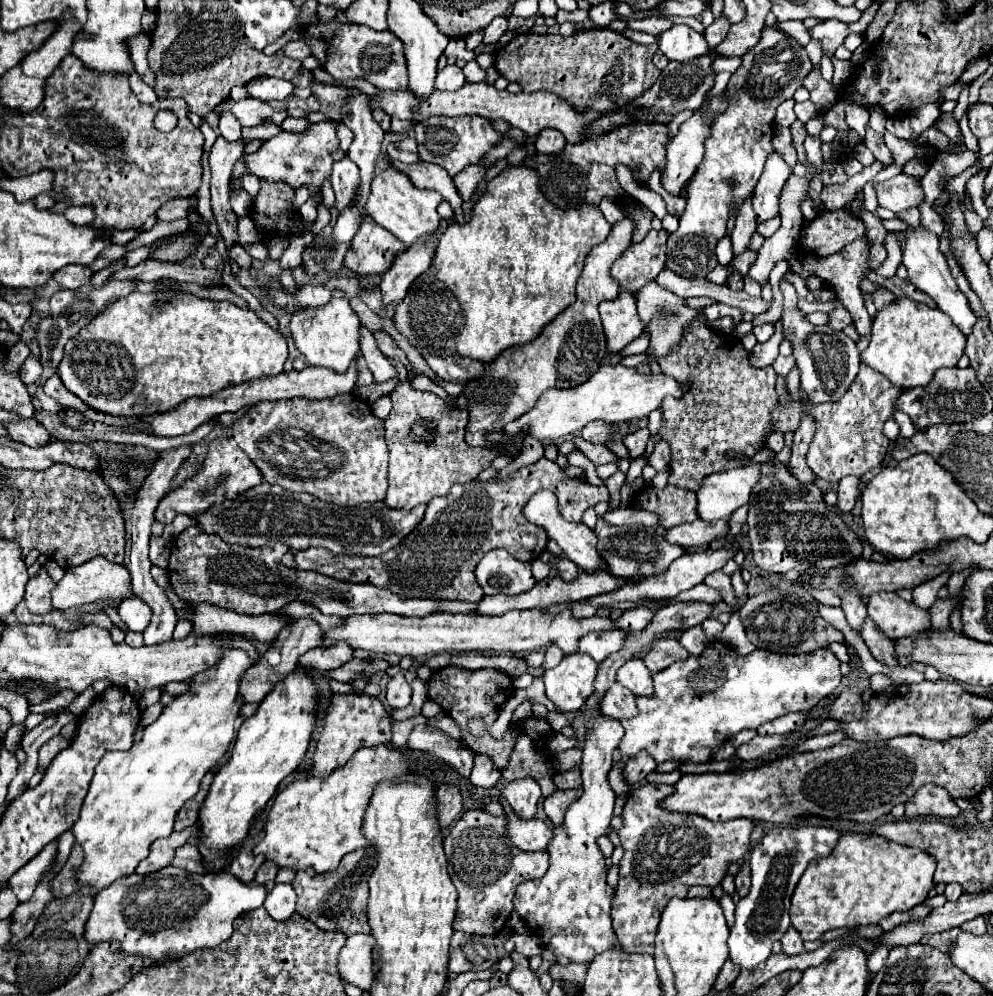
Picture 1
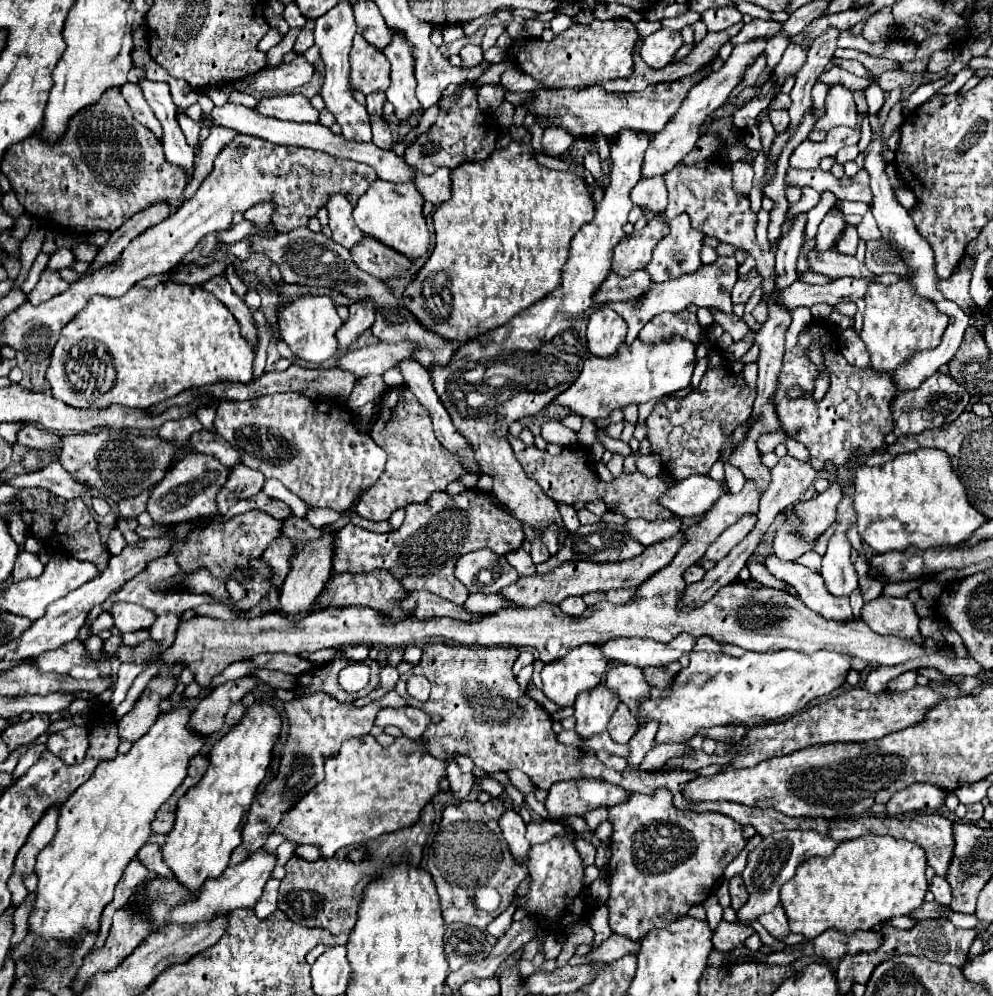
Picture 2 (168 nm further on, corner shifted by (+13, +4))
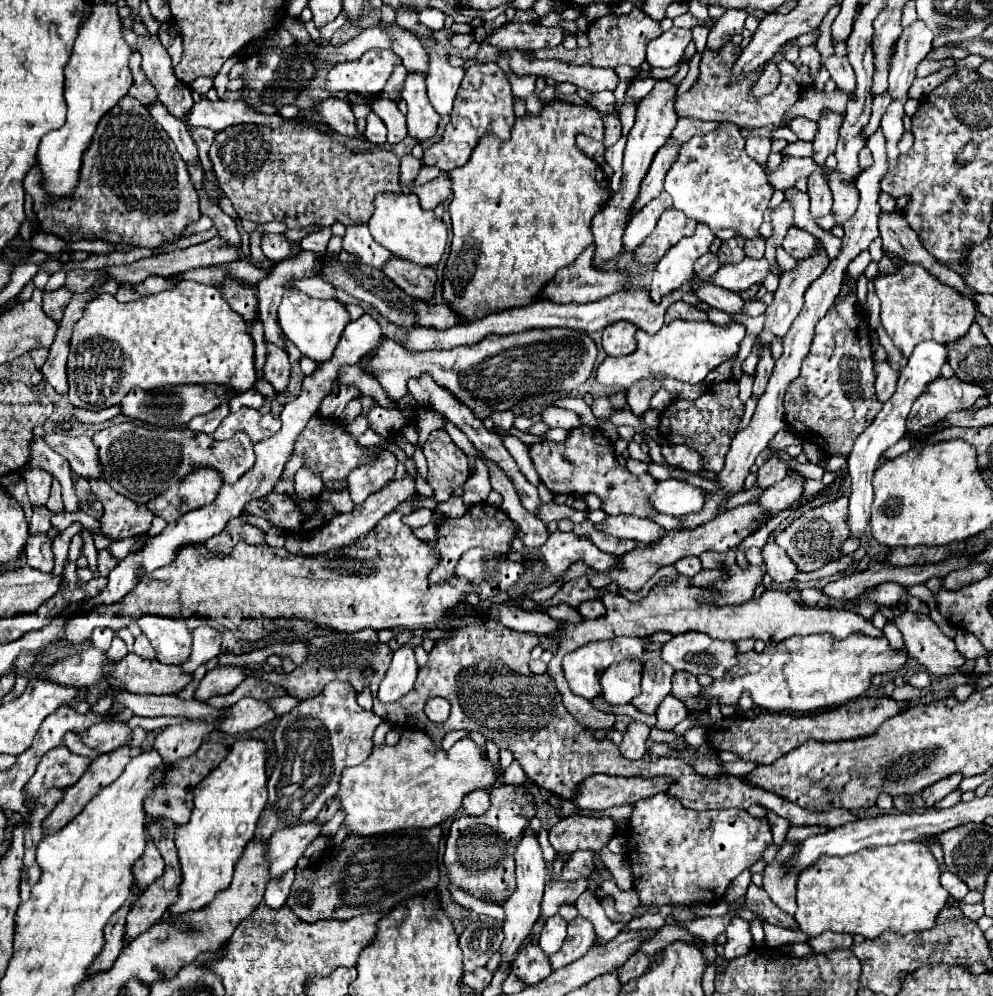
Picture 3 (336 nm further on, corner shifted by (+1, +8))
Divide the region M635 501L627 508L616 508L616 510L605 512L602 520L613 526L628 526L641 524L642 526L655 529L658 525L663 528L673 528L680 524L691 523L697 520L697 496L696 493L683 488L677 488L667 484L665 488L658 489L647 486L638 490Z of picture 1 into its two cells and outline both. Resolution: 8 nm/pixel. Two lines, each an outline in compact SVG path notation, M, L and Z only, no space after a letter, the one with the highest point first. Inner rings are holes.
M669 483L662 489L643 487L636 492L634 500L630 508L653 512L660 519L659 526L666 529L691 523L698 517L696 493Z
M616 508L616 510L605 512L602 520L613 526L628 526L641 524L642 526L655 529L660 525L660 519L653 512L635 510L633 508Z

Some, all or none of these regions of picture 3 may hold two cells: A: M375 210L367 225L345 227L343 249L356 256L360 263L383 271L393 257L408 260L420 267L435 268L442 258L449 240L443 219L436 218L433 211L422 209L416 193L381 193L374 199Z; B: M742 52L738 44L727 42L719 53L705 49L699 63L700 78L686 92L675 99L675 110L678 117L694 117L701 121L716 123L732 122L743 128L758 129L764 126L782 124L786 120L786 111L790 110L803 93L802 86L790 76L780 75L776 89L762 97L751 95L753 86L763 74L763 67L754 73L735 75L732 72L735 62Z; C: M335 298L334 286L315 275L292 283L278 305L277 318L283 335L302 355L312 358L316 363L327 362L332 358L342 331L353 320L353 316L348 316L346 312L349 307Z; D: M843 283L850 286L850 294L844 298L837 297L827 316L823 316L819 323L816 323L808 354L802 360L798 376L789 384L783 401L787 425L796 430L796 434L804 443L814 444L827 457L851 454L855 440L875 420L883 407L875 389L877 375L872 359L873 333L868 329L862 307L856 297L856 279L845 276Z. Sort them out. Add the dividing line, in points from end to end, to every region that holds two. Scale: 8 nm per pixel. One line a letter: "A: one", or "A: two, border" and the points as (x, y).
A: two, border (367, 225), (369, 233), (393, 256)
B: one
C: two, border (289, 289), (296, 288), (314, 297), (334, 299)
D: one

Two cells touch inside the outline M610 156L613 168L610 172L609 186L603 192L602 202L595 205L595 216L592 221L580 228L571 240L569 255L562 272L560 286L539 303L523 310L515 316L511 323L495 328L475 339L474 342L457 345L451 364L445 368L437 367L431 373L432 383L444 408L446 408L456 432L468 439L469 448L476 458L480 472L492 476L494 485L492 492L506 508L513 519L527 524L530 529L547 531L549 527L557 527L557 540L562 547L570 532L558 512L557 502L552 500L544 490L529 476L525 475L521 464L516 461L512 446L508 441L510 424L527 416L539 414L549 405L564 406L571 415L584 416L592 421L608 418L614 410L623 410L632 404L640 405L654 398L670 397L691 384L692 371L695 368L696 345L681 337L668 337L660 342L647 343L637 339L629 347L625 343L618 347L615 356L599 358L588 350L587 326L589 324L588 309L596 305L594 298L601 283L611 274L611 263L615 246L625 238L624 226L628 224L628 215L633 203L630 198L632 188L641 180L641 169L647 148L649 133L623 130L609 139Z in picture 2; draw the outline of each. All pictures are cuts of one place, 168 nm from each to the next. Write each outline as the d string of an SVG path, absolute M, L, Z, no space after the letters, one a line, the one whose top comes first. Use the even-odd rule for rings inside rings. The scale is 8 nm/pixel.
M623 130L609 142L613 162L609 186L603 191L602 202L595 205L592 221L580 228L571 240L560 286L539 303L520 312L511 323L481 335L474 342L454 344L455 355L451 364L445 368L437 367L431 373L437 396L450 415L453 427L468 439L480 472L492 476L492 492L505 511L530 529L547 531L551 526L557 527L561 547L571 533L566 530L557 502L525 475L508 441L508 430L513 422L535 416L551 405L557 395L578 379L584 362L591 357L587 342L587 312L596 305L595 294L611 274L615 246L627 235L624 226L628 224L633 206L630 192L641 180L649 133Z
M668 337L655 343L637 339L630 347L621 344L615 356L599 358L591 355L584 362L578 379L557 395L551 405L567 407L571 415L595 421L608 418L616 409L624 411L632 404L640 405L654 398L670 397L691 384L696 347L681 337Z

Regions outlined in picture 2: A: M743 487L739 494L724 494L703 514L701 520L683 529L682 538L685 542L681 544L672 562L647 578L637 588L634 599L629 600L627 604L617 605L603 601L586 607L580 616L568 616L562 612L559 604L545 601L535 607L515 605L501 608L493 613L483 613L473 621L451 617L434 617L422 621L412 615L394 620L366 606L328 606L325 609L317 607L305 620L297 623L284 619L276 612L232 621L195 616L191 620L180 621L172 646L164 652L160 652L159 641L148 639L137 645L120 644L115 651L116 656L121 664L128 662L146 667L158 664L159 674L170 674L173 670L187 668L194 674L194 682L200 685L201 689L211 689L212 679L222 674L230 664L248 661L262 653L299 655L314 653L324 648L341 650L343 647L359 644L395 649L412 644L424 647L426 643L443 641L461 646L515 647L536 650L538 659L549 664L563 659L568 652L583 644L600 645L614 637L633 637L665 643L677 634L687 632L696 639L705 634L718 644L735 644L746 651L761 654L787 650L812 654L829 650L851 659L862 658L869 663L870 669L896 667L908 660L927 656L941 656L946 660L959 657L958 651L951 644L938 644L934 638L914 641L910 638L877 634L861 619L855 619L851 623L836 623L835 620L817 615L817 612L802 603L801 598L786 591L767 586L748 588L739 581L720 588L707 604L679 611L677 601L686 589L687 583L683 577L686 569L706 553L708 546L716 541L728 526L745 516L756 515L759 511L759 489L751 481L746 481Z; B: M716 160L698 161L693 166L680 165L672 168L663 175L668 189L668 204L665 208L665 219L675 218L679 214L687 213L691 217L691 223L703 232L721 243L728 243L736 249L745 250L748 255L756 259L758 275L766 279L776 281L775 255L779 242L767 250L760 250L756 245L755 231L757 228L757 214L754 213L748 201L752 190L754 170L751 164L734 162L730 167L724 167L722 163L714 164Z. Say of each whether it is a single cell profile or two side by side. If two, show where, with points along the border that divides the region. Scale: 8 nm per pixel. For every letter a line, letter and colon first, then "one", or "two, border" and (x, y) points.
A: one
B: two, border (730, 166), (732, 189), (738, 195), (743, 194), (747, 197)

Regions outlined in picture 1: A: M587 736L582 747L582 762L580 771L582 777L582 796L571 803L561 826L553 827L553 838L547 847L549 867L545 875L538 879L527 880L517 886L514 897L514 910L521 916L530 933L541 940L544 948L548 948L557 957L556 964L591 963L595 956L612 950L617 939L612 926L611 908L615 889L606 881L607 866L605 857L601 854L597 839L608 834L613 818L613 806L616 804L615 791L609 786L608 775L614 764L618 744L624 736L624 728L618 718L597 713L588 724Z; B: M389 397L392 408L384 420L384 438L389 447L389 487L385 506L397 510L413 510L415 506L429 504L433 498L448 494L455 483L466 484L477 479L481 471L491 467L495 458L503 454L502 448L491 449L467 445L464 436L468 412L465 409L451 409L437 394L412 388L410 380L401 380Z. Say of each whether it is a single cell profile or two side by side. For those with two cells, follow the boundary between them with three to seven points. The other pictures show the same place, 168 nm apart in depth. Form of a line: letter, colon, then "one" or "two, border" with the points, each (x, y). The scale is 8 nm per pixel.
A: one
B: one

